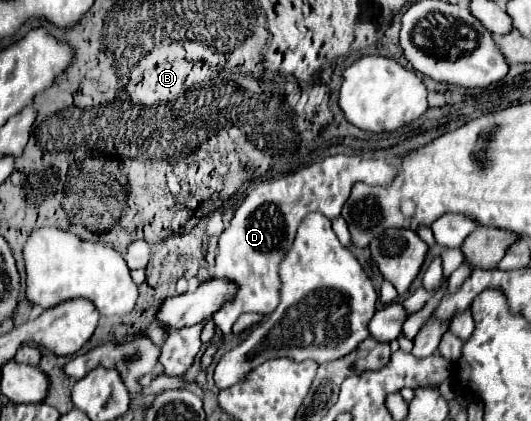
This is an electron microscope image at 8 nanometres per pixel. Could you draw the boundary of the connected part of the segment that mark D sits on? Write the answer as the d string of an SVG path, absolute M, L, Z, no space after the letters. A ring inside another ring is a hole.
M331 155L319 163L291 171L279 179L263 181L259 187L249 191L241 207L235 211L229 227L219 237L215 259L217 263L213 269L215 277L227 277L241 287L237 297L233 301L227 301L213 317L223 335L231 333L231 327L241 313L255 311L269 315L279 305L279 263L291 249L295 231L305 215L319 211L333 221L341 215L353 183L363 181L367 185L389 185L395 173L395 163L363 159L357 155Z

